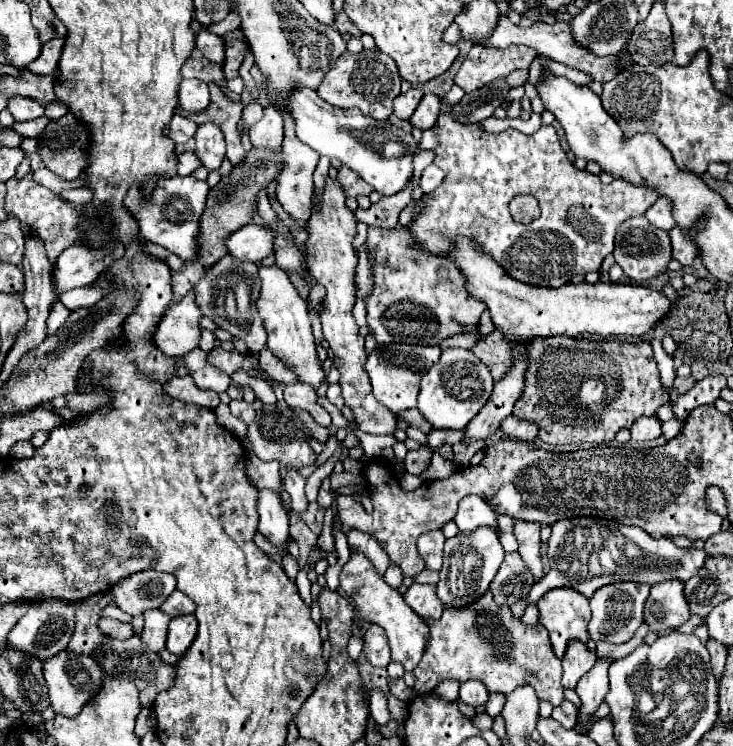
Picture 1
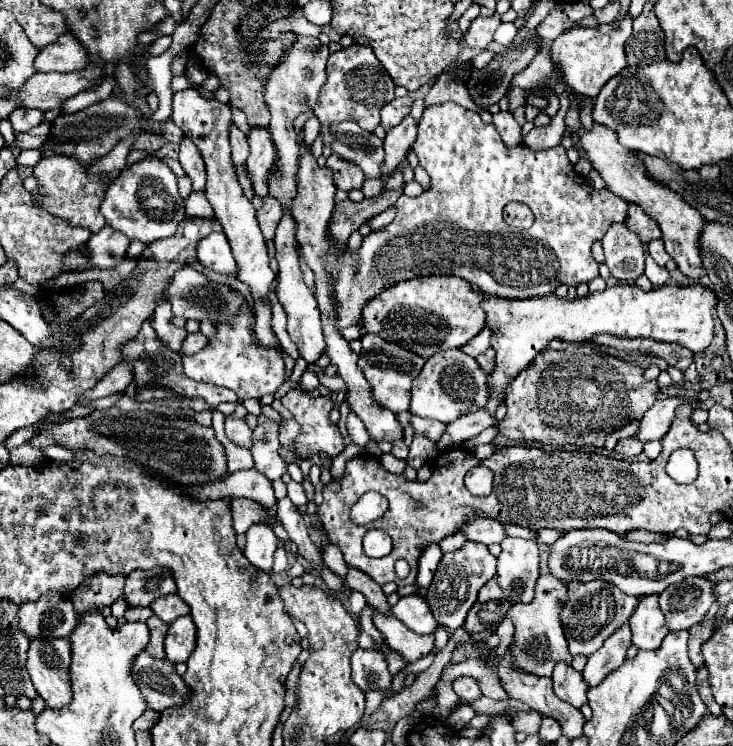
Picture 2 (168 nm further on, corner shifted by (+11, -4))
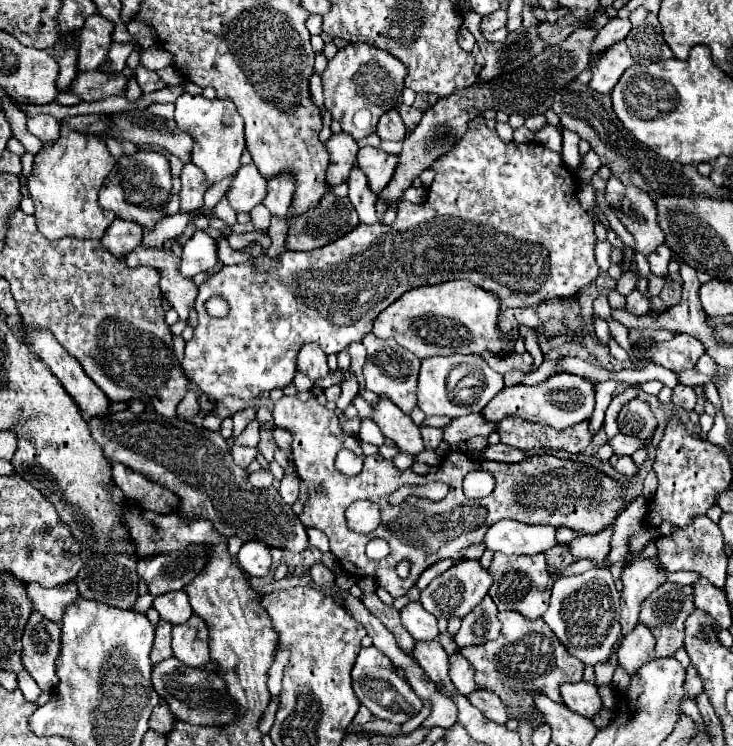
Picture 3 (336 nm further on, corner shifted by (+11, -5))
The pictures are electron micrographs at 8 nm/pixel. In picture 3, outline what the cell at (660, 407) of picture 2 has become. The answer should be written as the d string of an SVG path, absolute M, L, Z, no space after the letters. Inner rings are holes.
M616 434L614 438L612 438L612 450L616 452L616 454L634 454L638 448L642 448L644 446L644 440L640 440L640 438L634 438L634 436L628 436L628 434Z

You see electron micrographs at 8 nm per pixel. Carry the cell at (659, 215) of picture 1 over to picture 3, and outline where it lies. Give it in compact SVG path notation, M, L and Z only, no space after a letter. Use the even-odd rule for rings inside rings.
M610 178L606 186L606 202L612 212L636 238L636 250L650 256L664 244L664 232L658 224L656 202L634 186L622 186L618 178Z

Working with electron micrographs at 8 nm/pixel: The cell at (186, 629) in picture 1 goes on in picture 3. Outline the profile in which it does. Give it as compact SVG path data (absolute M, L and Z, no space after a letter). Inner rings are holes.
M196 614L172 630L172 650L178 660L186 666L202 666L210 662L208 658L208 628L204 620Z

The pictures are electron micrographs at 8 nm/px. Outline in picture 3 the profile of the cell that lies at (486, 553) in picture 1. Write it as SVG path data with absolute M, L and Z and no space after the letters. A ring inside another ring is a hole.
M462 560L462 562L456 562L444 574L440 574L432 584L428 584L426 590L422 592L420 602L424 610L434 614L436 618L446 618L446 620L464 618L488 594L490 584L492 584L492 576L486 568L480 566L480 560Z

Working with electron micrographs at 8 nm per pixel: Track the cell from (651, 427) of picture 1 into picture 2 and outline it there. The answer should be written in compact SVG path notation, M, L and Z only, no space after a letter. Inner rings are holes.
M628 437L628 439L618 441L618 445L616 445L616 449L614 449L614 451L622 453L622 455L626 455L626 457L636 457L636 455L640 455L640 453L642 453L642 447L644 447L644 443L640 443L640 441L636 441L636 439Z

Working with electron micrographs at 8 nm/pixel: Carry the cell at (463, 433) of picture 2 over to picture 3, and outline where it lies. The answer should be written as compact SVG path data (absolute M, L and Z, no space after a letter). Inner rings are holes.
M562 372L534 386L518 384L512 388L504 388L500 394L496 394L496 398L492 398L488 406L484 406L480 416L486 422L496 424L500 418L504 418L504 414L516 414L516 416L524 416L528 420L536 420L540 424L562 430L576 422L588 420L592 416L592 410L594 410L594 384L586 378Z

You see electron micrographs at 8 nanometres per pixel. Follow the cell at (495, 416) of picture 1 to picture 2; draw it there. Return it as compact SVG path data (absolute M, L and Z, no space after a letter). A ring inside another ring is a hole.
M624 283L574 301L558 299L554 293L522 301L486 297L482 307L486 311L486 323L494 331L492 347L496 349L496 369L488 377L488 385L502 401L510 381L526 369L554 337L568 343L590 341L598 333L610 333L616 337L650 337L656 341L674 341L694 353L704 353L714 335L712 315L716 307L716 293L700 283L688 287L662 285L652 291L642 291L632 283Z

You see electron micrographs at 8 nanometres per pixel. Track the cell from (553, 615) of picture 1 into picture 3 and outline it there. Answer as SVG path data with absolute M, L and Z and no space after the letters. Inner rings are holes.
M516 610L500 612L498 618L502 622L500 636L508 644L504 644L500 652L486 652L486 644L468 646L462 650L462 656L474 666L478 688L496 692L500 700L508 706L508 712L512 714L512 718L520 718L530 712L536 712L536 724L542 724L542 714L534 708L532 694L542 692L542 694L548 694L552 700L562 702L558 686L562 682L580 682L584 664L566 652L562 642L544 622L544 618L530 620L518 614Z

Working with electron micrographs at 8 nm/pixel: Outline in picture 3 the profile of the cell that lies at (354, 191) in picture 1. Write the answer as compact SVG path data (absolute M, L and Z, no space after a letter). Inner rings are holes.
M340 132L330 136L330 140L326 142L326 150L330 154L326 182L328 186L340 186L348 180L348 174L354 168L360 146L352 138L348 138L348 134Z

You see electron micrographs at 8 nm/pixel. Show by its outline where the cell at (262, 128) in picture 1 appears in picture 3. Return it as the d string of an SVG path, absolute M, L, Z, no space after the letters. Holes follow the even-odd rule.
M254 164L240 166L234 176L232 190L228 192L230 206L236 212L250 212L264 200L266 194L266 178L260 178L260 172Z

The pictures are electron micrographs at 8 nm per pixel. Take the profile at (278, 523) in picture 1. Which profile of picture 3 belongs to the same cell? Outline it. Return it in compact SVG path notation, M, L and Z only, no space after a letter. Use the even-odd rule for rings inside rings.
M244 542L236 560L248 576L266 576L272 566L270 548L262 542Z

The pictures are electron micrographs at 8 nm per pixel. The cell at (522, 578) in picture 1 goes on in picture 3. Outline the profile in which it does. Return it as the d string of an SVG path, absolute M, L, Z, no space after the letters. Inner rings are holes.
M486 596L470 614L462 618L462 628L454 640L460 648L472 644L486 644L500 636L500 628L502 624L498 620L498 608L492 598Z

